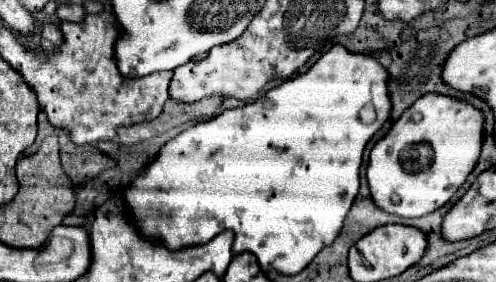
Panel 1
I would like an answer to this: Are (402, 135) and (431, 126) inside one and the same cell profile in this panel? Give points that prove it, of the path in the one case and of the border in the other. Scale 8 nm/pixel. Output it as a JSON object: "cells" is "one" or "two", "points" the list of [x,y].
{"cells":"one","points":[[417,132]]}

